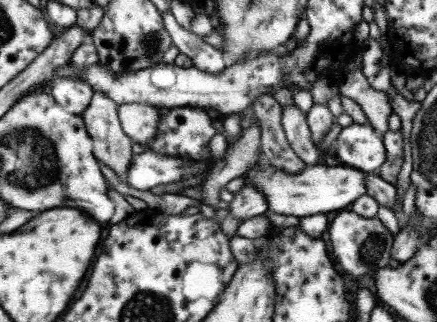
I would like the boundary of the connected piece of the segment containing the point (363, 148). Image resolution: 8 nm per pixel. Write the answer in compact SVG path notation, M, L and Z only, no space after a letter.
M352 123L342 127L334 141L335 153L341 165L362 172L376 172L385 161L382 138L371 126Z

